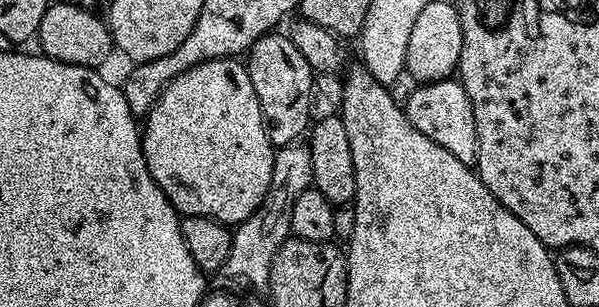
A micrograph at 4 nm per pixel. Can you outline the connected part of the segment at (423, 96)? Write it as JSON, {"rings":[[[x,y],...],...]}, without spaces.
{"rings":[[[453,77],[444,78],[441,82],[427,82],[413,87],[415,90],[404,98],[404,109],[408,120],[428,140],[436,140],[440,148],[445,148],[460,160],[460,164],[473,167],[478,161],[478,137],[476,136],[476,120],[472,116],[472,104],[468,100],[468,92],[464,92],[461,81]]]}

